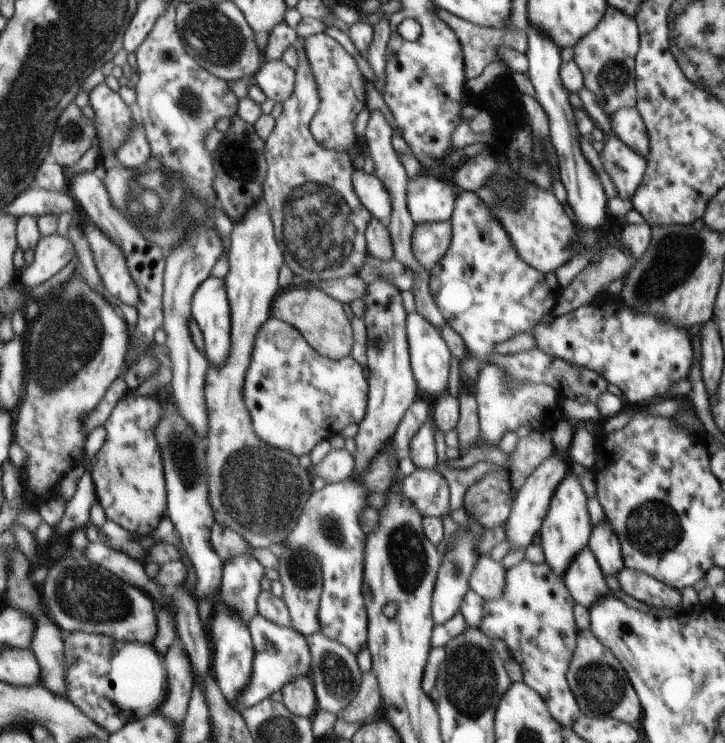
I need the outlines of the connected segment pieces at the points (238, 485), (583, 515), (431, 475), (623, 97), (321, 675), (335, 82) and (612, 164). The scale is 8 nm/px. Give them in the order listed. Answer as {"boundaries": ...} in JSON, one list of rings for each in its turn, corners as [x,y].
{"boundaries":[[[[262,198],[257,200],[247,211],[245,215],[241,218],[239,223],[234,222],[234,228],[229,236],[226,238],[227,241],[227,257],[229,264],[229,273],[226,275],[226,292],[230,307],[230,316],[231,316],[231,352],[228,353],[228,358],[222,366],[210,366],[210,370],[206,374],[206,405],[208,410],[208,434],[206,438],[207,443],[207,470],[210,472],[210,501],[211,506],[214,508],[214,517],[215,522],[219,522],[221,525],[228,527],[229,529],[237,532],[242,538],[245,538],[249,542],[250,546],[254,548],[268,548],[272,544],[280,544],[284,540],[288,539],[289,534],[292,532],[293,526],[296,526],[298,522],[298,517],[300,516],[301,510],[304,508],[304,503],[310,498],[312,494],[312,475],[310,470],[306,470],[300,467],[298,463],[298,457],[295,457],[291,452],[287,450],[282,450],[278,447],[273,447],[267,442],[261,440],[257,436],[255,430],[253,429],[253,422],[251,421],[250,413],[245,408],[245,400],[243,397],[243,388],[245,383],[245,374],[247,373],[249,364],[251,363],[251,356],[253,351],[253,344],[257,335],[257,332],[261,329],[261,326],[270,318],[270,308],[272,308],[272,300],[276,298],[276,294],[280,294],[279,288],[279,276],[280,266],[284,264],[284,258],[282,258],[282,252],[280,252],[280,247],[276,238],[274,238],[274,232],[276,228],[273,226],[272,219],[269,215],[269,210],[266,204],[266,201]]],[[[568,472],[554,491],[547,515],[542,523],[540,533],[541,547],[545,563],[561,579],[576,555],[589,546],[593,529],[587,509],[587,497],[576,475]]],[[[416,468],[409,476],[401,476],[396,486],[424,517],[450,514],[448,483],[438,470]]],[[[608,6],[601,21],[574,46],[575,63],[583,74],[583,86],[596,95],[598,106],[611,117],[620,109],[637,106],[635,56],[639,51],[638,26],[631,16]]],[[[322,632],[307,636],[306,642],[308,642],[311,654],[311,669],[308,677],[315,688],[317,706],[320,709],[328,709],[338,716],[339,712],[356,698],[361,685],[363,674],[357,656]]],[[[318,33],[305,38],[305,49],[316,79],[320,106],[311,120],[309,129],[321,147],[329,151],[353,154],[358,147],[354,134],[354,120],[366,108],[365,78],[354,58],[332,35]]],[[[606,133],[606,145],[599,149],[601,162],[618,189],[619,197],[631,199],[647,169],[647,160],[632,151],[616,135]]]]}

